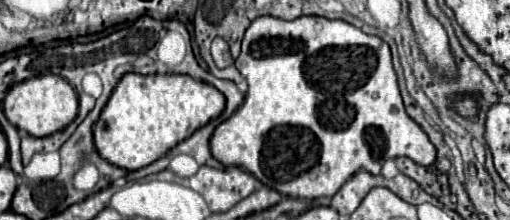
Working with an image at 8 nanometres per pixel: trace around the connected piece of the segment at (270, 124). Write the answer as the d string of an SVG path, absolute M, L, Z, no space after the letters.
M260 16L256 18L242 40L242 52L236 58L236 68L240 70L240 74L246 78L248 82L248 92L244 96L244 102L240 104L240 108L224 122L220 122L210 138L210 150L212 156L222 162L224 166L240 166L244 170L248 170L250 174L254 174L264 186L278 190L284 196L292 196L292 198L322 198L322 196L334 196L340 186L352 178L358 170L366 170L370 174L380 174L380 166L388 160L388 158L398 158L398 156L406 156L410 160L414 160L420 166L430 166L434 164L436 158L436 148L430 142L428 134L406 114L402 98L400 98L400 90L398 90L398 82L396 82L396 72L392 68L392 56L390 56L390 48L384 40L380 40L378 36L370 36L364 34L362 30L358 30L356 26L344 22L344 20L328 20L322 16L302 16L296 20L282 20L282 18L274 18L274 16Z

